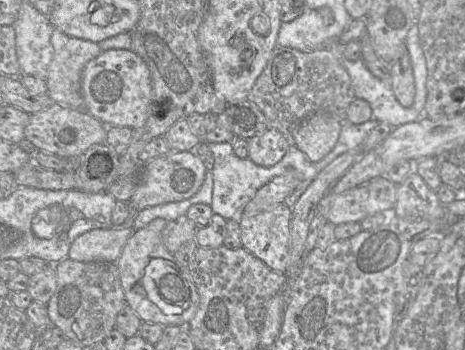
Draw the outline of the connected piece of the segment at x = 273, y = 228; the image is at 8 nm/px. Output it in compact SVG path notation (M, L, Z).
M282 203L255 216L239 216L242 247L281 273L289 266L291 211Z

